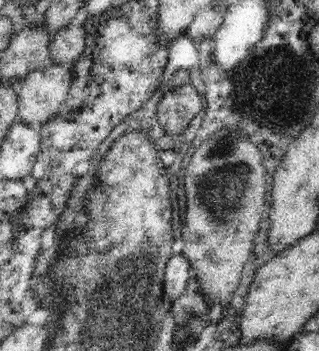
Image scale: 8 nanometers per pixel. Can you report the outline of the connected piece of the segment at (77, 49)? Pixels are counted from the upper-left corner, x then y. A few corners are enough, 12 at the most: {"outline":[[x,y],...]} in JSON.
{"outline":[[82,24],[61,28],[49,41],[49,59],[70,65],[85,48]]}

